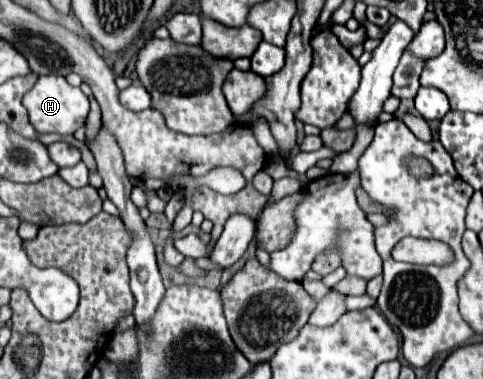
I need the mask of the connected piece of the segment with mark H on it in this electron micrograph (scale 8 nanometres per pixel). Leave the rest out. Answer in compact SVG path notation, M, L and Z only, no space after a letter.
M39 76L37 84L23 96L23 104L29 112L29 122L39 134L63 134L71 136L79 130L89 114L89 98L81 92L81 88L71 86L63 76Z

